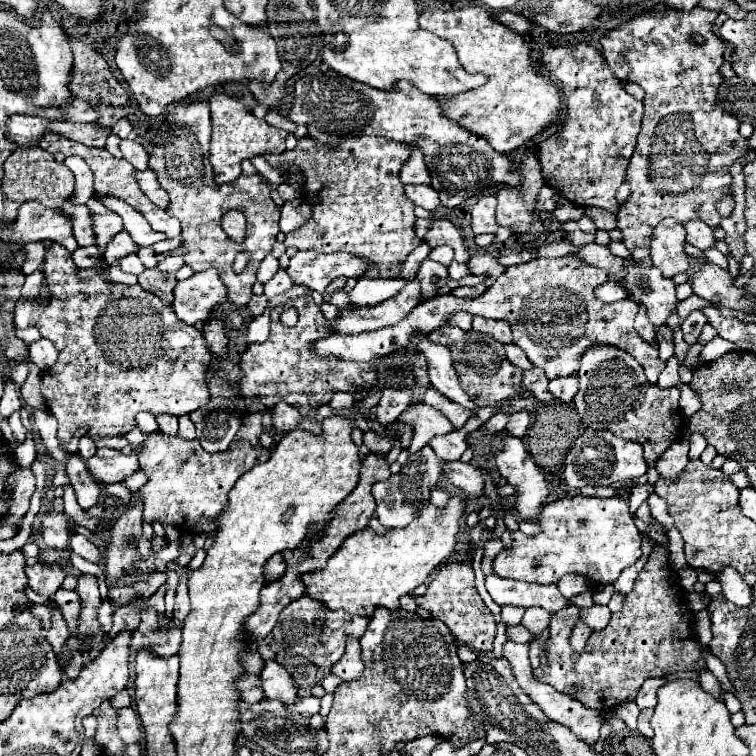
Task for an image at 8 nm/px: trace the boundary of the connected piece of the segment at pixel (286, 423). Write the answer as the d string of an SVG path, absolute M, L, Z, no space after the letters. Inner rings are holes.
M278 401L272 409L266 409L266 413L272 417L272 425L276 429L276 433L282 431L292 431L296 429L298 421L300 421L300 411L292 405L288 405L286 401Z

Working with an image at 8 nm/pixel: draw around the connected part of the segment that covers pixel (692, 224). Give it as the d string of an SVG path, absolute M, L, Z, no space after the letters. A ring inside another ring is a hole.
M688 221L684 223L686 229L686 241L692 243L698 249L710 249L714 247L714 235L712 235L712 227L704 225L704 221Z

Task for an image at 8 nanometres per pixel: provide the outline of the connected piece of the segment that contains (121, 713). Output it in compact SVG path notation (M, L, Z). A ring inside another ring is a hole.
M122 707L118 709L118 733L120 739L130 745L130 743L138 743L142 739L142 727L140 727L140 719L136 715L136 711L132 707Z

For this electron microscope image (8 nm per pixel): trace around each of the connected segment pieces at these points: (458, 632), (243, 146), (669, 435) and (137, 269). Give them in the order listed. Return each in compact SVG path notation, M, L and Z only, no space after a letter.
M470 543L468 547L468 555L466 557L458 557L456 561L448 563L432 581L430 581L430 589L420 595L414 597L414 601L432 611L432 615L440 621L444 621L448 625L448 629L452 631L452 635L456 635L458 641L474 647L476 651L490 651L492 649L492 641L494 641L494 631L496 631L496 623L494 617L490 613L490 609L484 605L482 597L476 591L474 585L474 571L468 565L468 559L472 557L474 545Z
M214 93L210 97L210 113L212 113L212 141L210 141L210 163L214 167L216 183L232 183L240 175L240 161L252 159L254 155L264 153L284 153L284 141L288 137L288 131L270 127L266 121L254 117L238 99Z
M594 345L580 357L580 391L574 397L574 407L580 419L590 429L608 429L616 437L640 441L644 445L644 459L654 467L656 459L676 437L682 435L684 419L680 415L680 391L676 387L660 389L648 383L642 365L616 345Z
M130 253L130 255L126 255L126 257L122 257L122 259L120 259L120 269L122 269L122 271L126 271L126 273L140 275L140 273L144 271L144 265L142 265L142 261L138 259L138 255L136 255L136 253Z

